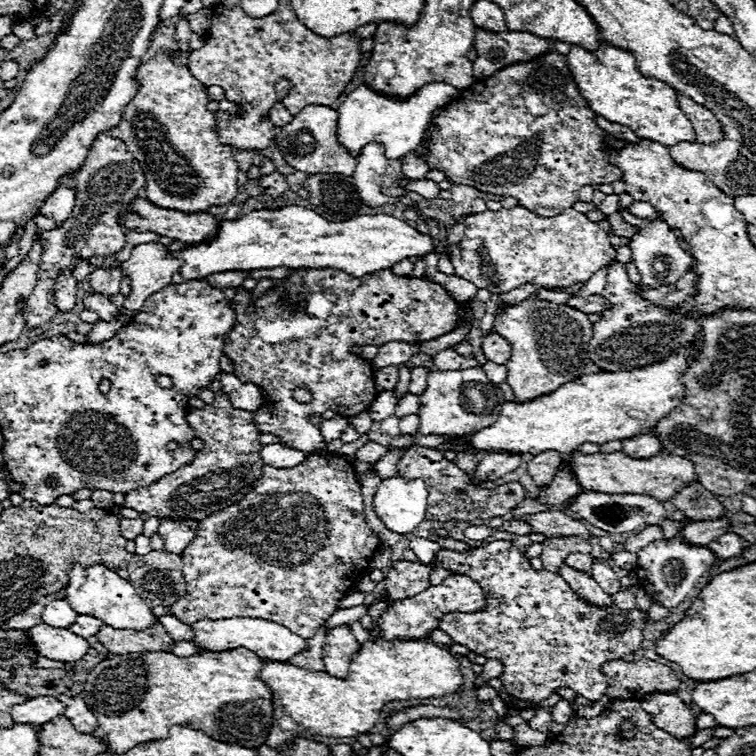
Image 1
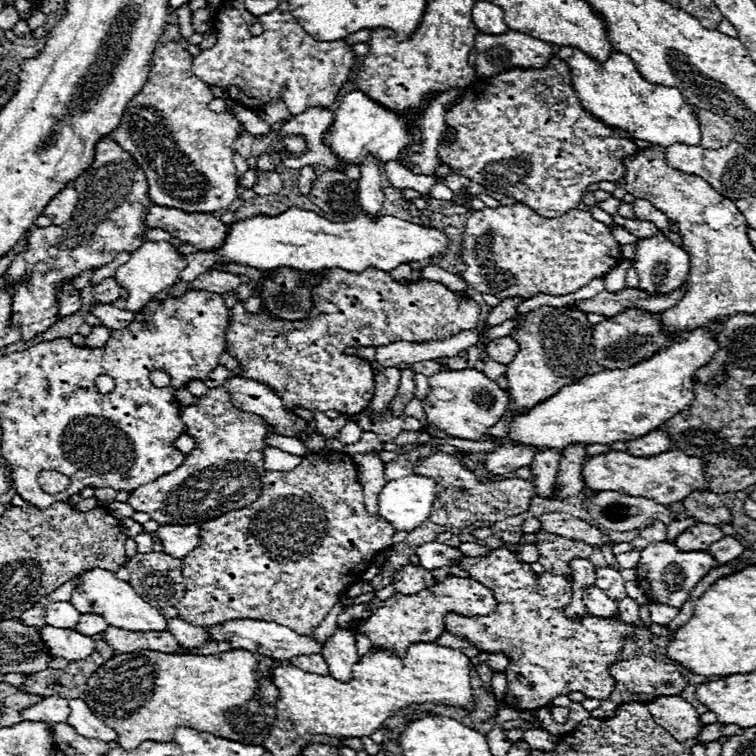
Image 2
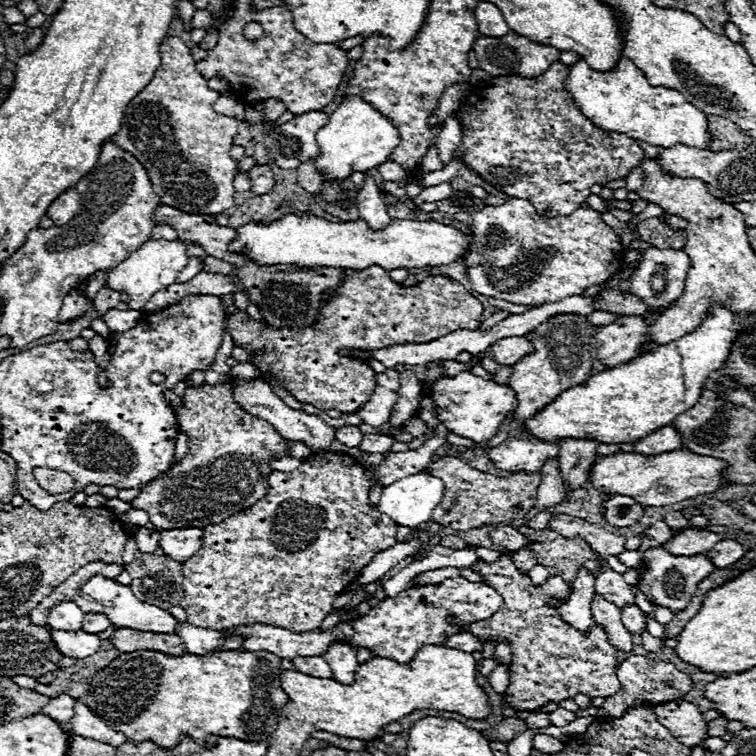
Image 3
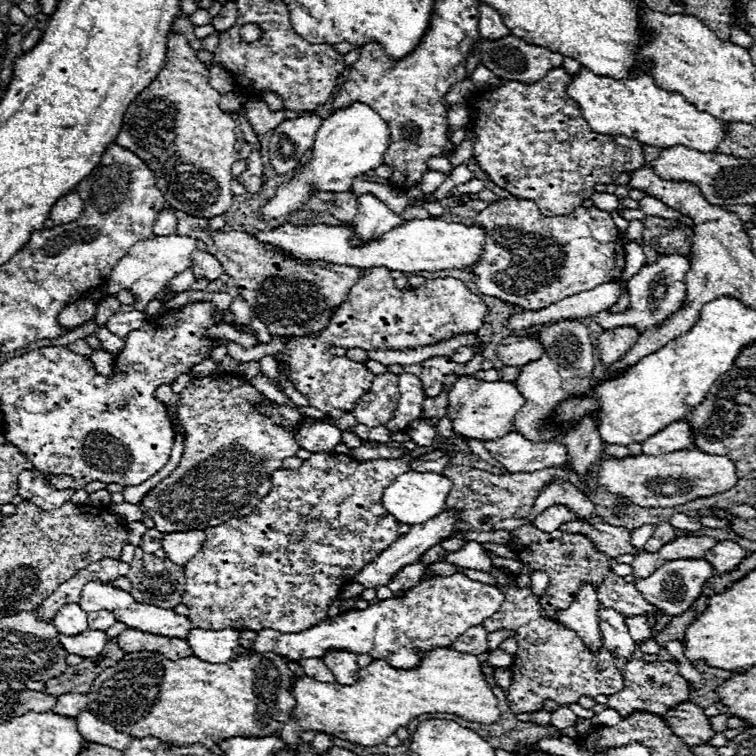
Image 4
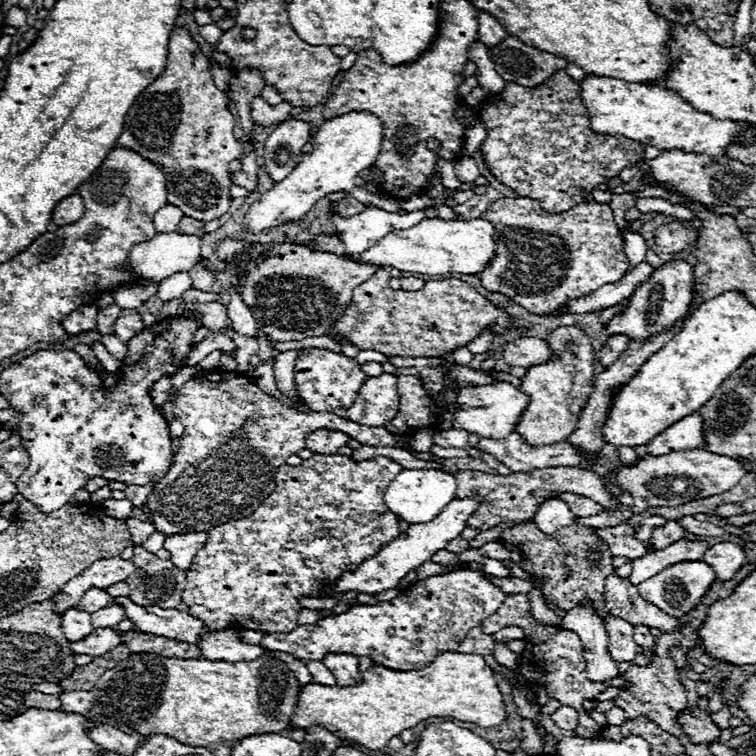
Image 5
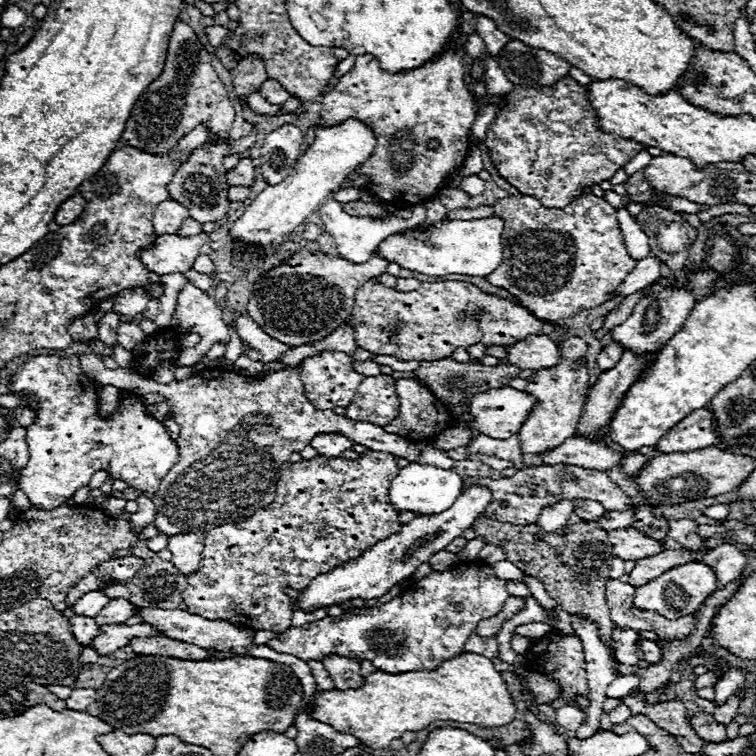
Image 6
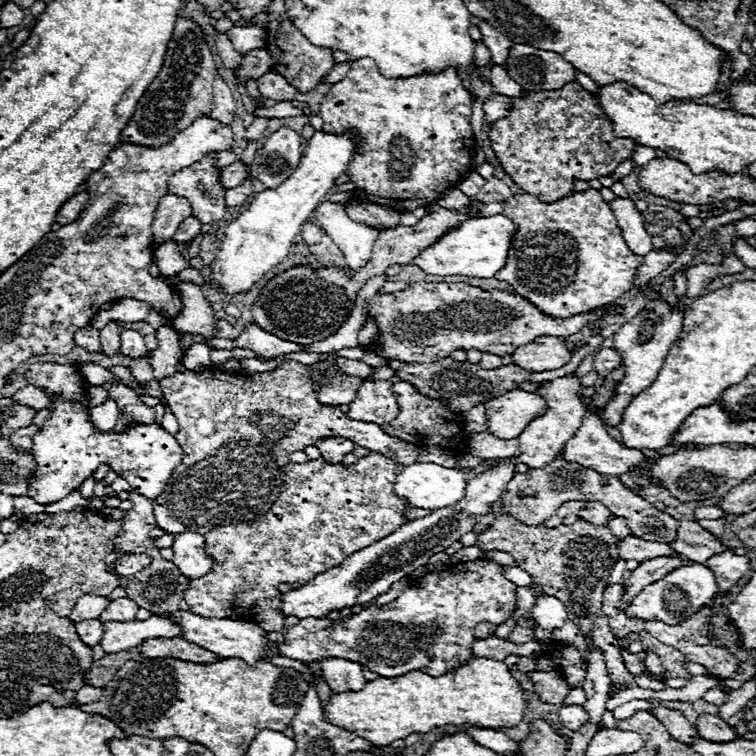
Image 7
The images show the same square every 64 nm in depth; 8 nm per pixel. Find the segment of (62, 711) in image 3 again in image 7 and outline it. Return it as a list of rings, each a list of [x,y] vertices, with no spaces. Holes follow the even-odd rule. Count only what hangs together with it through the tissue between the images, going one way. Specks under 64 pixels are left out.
[[[82,686],[76,696],[74,696],[74,702],[70,706],[82,706],[82,704],[90,704],[94,700],[100,700],[102,696],[102,688],[94,688],[94,686]]]

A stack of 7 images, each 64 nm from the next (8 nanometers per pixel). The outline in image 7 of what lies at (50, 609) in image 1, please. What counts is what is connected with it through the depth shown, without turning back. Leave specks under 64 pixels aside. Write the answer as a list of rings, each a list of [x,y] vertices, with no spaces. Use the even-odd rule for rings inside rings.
[[[82,620],[76,624],[76,632],[84,644],[98,644],[102,640],[102,622],[100,620]]]

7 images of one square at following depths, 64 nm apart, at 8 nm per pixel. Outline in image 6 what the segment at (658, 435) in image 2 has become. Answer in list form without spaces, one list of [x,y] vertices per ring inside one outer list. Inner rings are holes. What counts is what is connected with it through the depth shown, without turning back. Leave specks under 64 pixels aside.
[[[702,408],[686,416],[686,420],[680,420],[674,428],[670,428],[670,432],[656,446],[656,450],[660,454],[670,454],[710,448],[716,444],[718,436],[712,430],[712,412]]]

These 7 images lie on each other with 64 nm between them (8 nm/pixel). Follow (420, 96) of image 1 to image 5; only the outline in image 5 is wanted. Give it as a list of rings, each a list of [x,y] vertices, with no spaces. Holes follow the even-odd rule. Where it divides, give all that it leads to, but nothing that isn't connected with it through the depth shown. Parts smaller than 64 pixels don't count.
[[[348,112],[346,116],[326,120],[314,132],[312,146],[312,152],[302,156],[302,162],[292,170],[288,178],[276,182],[272,190],[268,190],[258,202],[250,206],[250,212],[244,218],[244,226],[250,232],[270,230],[284,222],[296,222],[314,206],[316,200],[324,198],[330,192],[348,192],[363,204],[372,204],[388,212],[397,213],[401,209],[399,201],[380,198],[370,194],[364,187],[355,185],[356,176],[374,164],[382,148],[382,122],[376,120],[374,114]]]

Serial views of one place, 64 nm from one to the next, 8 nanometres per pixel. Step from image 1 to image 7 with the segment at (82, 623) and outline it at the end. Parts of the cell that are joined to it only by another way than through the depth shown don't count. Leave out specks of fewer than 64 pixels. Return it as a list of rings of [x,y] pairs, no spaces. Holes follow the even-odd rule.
[[[116,598],[116,600],[110,600],[110,604],[106,606],[106,610],[98,616],[98,620],[132,620],[138,612],[138,604],[130,598]]]

